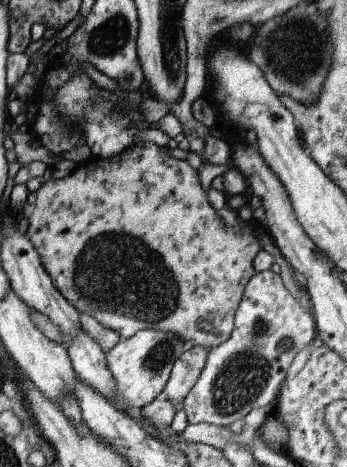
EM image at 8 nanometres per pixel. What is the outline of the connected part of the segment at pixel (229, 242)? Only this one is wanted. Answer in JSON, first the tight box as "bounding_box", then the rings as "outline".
{"bounding_box":[21,142,261,351],"outline":[[[136,142],[118,156],[108,159],[91,156],[65,178],[51,179],[46,184],[43,182],[36,192],[29,192],[21,216],[28,219],[30,226],[26,236],[28,240],[32,240],[32,246],[40,254],[40,262],[46,268],[52,284],[60,290],[60,294],[78,313],[84,312],[94,316],[100,324],[118,332],[121,339],[131,338],[140,330],[160,330],[160,332],[172,332],[174,336],[180,336],[184,342],[192,342],[193,346],[204,346],[208,351],[224,344],[233,332],[236,310],[242,302],[245,285],[256,274],[254,260],[261,252],[260,240],[255,233],[244,234],[240,229],[241,224],[239,227],[226,225],[210,205],[197,170],[187,161],[177,160],[169,152],[169,147],[160,147],[150,142]]]}

